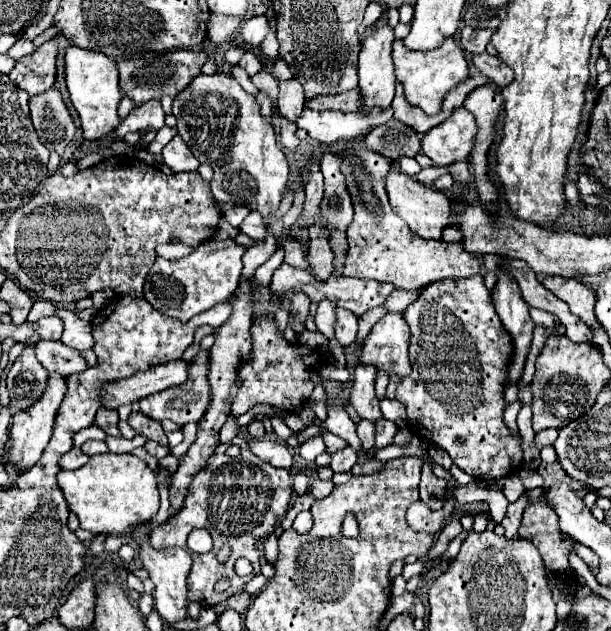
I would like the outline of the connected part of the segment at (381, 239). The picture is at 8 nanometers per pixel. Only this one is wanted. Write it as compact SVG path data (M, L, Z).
M363 142L343 152L341 172L343 176L347 176L347 192L355 208L355 216L347 226L349 250L343 275L391 282L395 288L401 290L417 290L433 280L471 278L479 274L479 258L467 252L461 242L449 244L437 240L421 240L407 228L407 224L399 216L393 214L387 188L383 184L383 176L387 176L389 168L391 162L365 148Z

